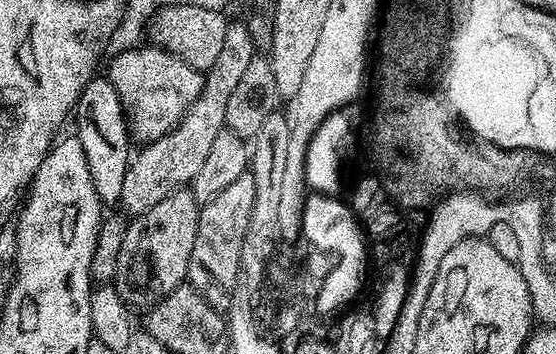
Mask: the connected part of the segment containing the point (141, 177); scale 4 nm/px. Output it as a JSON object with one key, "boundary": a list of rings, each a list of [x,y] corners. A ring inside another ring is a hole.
{"boundary":[[[244,23],[230,24],[227,31],[227,39],[223,41],[223,51],[219,51],[219,59],[215,59],[213,68],[205,73],[205,86],[191,105],[189,110],[183,115],[183,119],[176,125],[170,133],[163,135],[157,141],[150,141],[142,144],[141,149],[136,150],[135,156],[130,160],[129,170],[126,178],[123,179],[123,195],[119,202],[120,208],[125,208],[124,212],[129,215],[140,215],[151,211],[155,203],[160,203],[162,199],[167,199],[177,189],[184,189],[199,175],[203,163],[207,159],[208,153],[211,152],[211,146],[215,144],[215,138],[218,137],[219,131],[226,128],[225,116],[227,115],[227,102],[231,100],[231,91],[239,83],[239,78],[243,76],[243,70],[251,64],[251,59],[255,56],[255,46],[249,28]]]}

